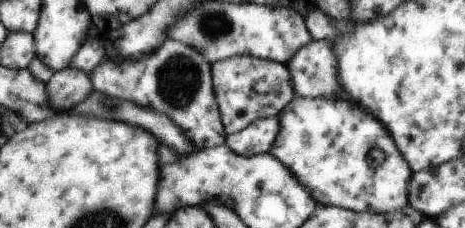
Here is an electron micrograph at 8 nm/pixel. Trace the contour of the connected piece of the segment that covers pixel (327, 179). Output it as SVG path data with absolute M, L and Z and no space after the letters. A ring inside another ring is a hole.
M296 97L279 115L279 132L270 154L281 160L322 206L354 212L392 212L408 206L413 173L387 130L367 110L345 98ZM377 150L385 159L371 166L369 154Z

